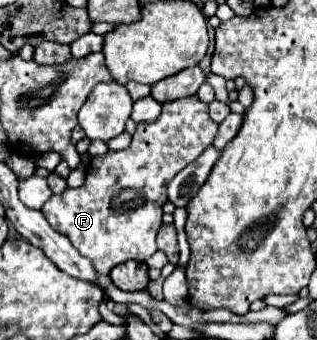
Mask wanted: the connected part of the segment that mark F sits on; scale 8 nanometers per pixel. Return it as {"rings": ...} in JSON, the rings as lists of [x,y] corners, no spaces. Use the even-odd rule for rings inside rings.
{"rings":[[[197,95],[185,97],[181,101],[163,103],[161,115],[153,123],[137,123],[133,133],[133,143],[125,151],[109,151],[103,157],[93,157],[87,167],[85,183],[77,189],[67,187],[63,193],[53,195],[41,209],[45,219],[53,229],[67,235],[73,247],[87,257],[99,273],[109,273],[115,265],[123,261],[147,261],[155,251],[155,235],[161,227],[163,209],[161,205],[167,201],[165,185],[173,179],[185,165],[195,161],[213,141],[217,133],[217,123],[209,115],[209,105],[201,103]]]}

